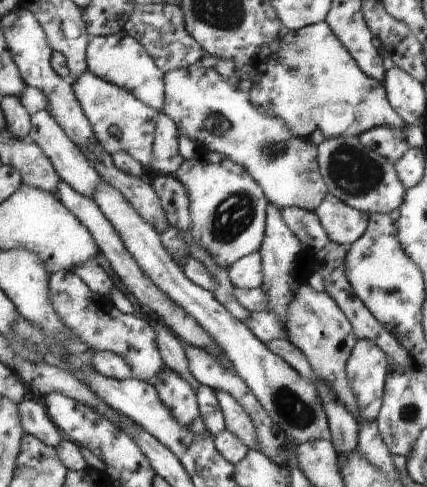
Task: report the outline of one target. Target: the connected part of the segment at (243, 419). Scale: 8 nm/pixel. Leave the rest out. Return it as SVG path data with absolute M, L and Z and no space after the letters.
M216 389L215 395L223 411L226 429L236 435L249 448L257 449L255 428L249 414L238 404L228 392Z

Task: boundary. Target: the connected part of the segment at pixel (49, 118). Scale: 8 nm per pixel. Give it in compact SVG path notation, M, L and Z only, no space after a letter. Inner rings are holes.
M46 110L36 111L32 116L32 125L28 139L36 143L45 152L45 155L53 164L54 170L58 173L59 180L66 182L82 196L93 198L95 188L102 180L97 170L91 165L90 160L84 156L79 146L62 130L61 126L53 119L53 116Z

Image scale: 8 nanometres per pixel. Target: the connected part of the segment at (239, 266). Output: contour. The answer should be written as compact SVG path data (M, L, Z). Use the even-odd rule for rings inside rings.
M259 251L239 258L227 268L230 282L234 287L245 289L261 288L262 261Z

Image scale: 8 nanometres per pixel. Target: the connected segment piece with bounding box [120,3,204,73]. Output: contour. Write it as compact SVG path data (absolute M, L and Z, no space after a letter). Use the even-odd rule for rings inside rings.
M176 3L136 5L120 27L141 43L163 73L198 63L204 54L203 48L186 32L182 9Z

